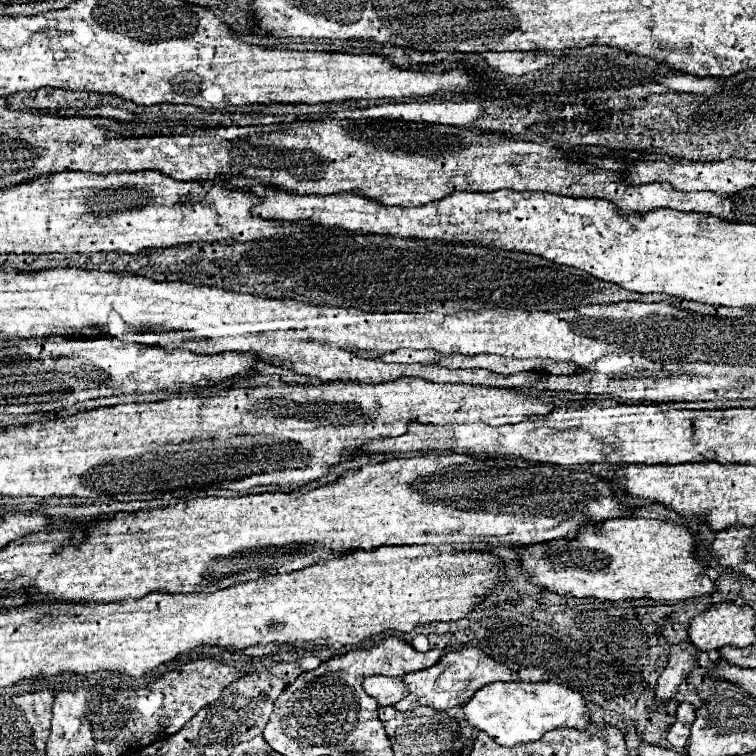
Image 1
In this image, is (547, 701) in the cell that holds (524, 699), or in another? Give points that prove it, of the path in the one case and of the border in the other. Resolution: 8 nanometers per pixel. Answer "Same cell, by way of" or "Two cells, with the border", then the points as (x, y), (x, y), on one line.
Same cell, by way of (536, 704)

